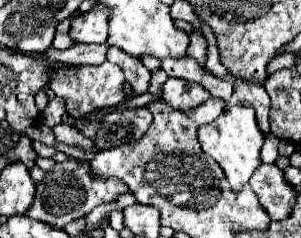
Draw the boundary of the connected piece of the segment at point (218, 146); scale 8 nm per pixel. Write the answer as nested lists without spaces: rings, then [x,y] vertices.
[[[231,107],[229,111],[223,111],[213,123],[201,125],[197,137],[199,137],[201,149],[209,157],[213,157],[219,163],[219,167],[225,171],[233,189],[247,185],[249,175],[253,175],[253,171],[261,165],[259,151],[265,141],[265,135],[261,135],[255,119],[255,111],[249,107]]]

